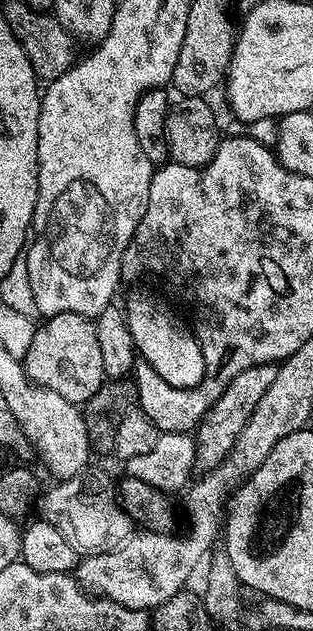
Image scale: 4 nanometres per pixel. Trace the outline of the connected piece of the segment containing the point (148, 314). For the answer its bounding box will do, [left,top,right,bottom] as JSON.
[123,293,205,389]

